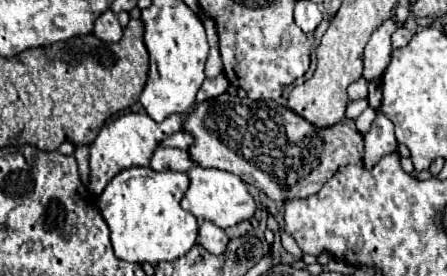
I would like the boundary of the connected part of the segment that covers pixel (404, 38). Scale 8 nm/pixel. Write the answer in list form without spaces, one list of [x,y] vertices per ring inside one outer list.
[[[401,27],[401,29],[397,29],[397,31],[391,35],[391,47],[393,47],[393,49],[405,47],[405,45],[411,41],[411,37],[413,37],[413,33],[411,33],[409,29]]]

